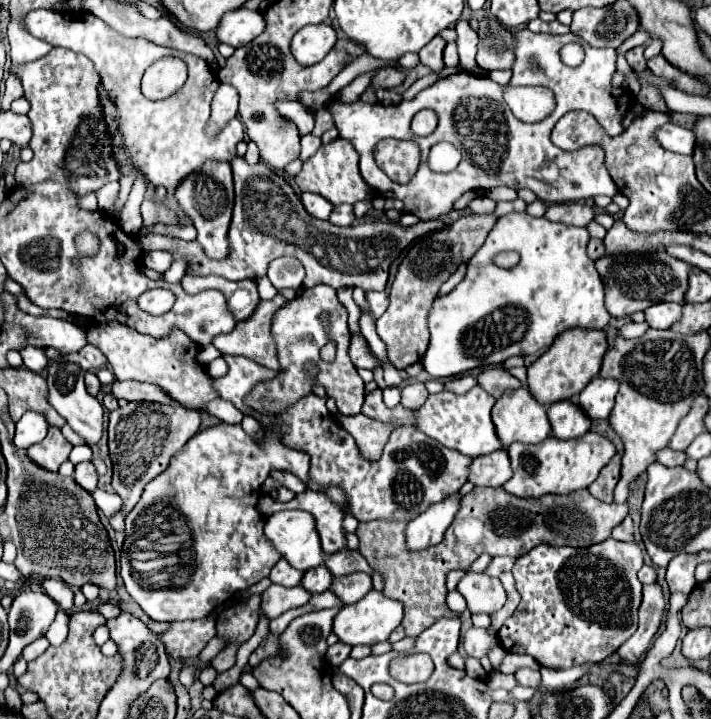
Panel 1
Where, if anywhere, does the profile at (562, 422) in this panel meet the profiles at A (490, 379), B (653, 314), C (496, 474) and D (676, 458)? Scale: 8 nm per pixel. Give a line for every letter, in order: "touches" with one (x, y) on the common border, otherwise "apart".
A: apart
B: apart
C: apart
D: apart

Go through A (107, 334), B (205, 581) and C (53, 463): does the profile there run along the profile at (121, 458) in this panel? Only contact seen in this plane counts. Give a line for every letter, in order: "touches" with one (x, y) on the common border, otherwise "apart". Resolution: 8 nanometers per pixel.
A: touches (189, 408)
B: touches (169, 462)
C: apart

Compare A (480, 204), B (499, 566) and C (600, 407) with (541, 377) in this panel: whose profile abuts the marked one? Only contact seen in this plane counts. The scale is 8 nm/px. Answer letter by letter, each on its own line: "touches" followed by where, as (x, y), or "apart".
A: apart
B: apart
C: touches (586, 385)

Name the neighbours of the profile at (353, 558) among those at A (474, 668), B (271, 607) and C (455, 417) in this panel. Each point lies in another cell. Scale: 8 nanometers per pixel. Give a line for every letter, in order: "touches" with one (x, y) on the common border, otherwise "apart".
A: apart
B: apart
C: apart

